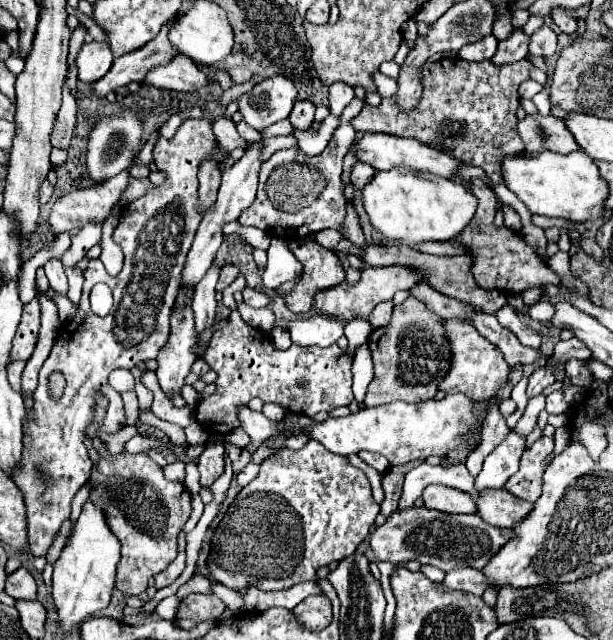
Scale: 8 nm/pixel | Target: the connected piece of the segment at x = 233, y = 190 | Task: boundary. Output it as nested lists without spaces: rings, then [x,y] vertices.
[[[251,143],[245,149],[245,155],[239,161],[235,161],[231,167],[223,169],[223,181],[221,181],[221,187],[219,187],[219,197],[217,197],[215,205],[203,215],[201,227],[197,229],[193,247],[189,249],[189,255],[187,255],[187,263],[185,263],[185,269],[183,269],[183,283],[185,285],[193,287],[207,273],[207,269],[211,267],[211,263],[215,259],[217,249],[223,243],[223,225],[227,221],[237,221],[237,217],[241,215],[241,211],[247,209],[253,203],[255,193],[257,193],[259,169],[263,165],[263,161],[261,161],[261,149],[263,149],[261,143]]]

